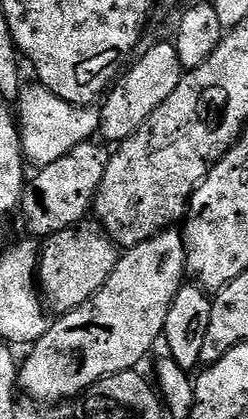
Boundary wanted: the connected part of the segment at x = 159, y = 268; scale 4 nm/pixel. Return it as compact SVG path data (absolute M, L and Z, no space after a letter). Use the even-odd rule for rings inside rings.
M171 227L166 232L158 233L152 239L125 250L119 256L108 283L100 287L97 295L88 299L88 303L76 307L71 313L61 314L55 320L58 322L55 325L53 322L47 328L46 334L29 346L27 353L30 354L27 355L26 362L21 362L18 370L21 392L23 389L27 398L38 403L66 403L93 387L102 377L137 370L138 364L145 359L146 352L157 341L159 344L160 338L165 334L172 299L176 299L186 276L184 239L177 228Z

